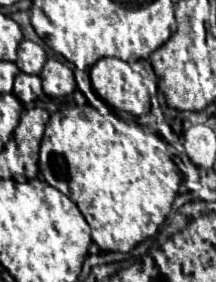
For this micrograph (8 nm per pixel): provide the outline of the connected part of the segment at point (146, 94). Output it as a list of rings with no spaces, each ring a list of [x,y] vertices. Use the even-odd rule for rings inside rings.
[[[101,58],[93,68],[89,69],[89,76],[94,91],[107,106],[115,110],[125,110],[135,116],[141,116],[151,108],[149,100],[158,92],[157,77],[147,59],[123,62],[119,58]]]

